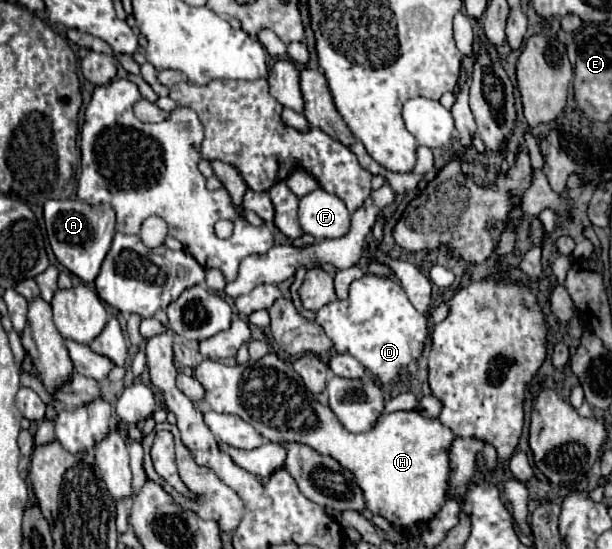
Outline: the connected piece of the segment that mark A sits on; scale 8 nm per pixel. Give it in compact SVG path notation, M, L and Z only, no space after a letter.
M79 199L67 201L47 201L45 203L45 225L49 245L57 257L57 261L67 267L73 275L77 275L83 283L91 285L101 269L101 263L111 247L115 235L115 211L107 205L87 205Z

